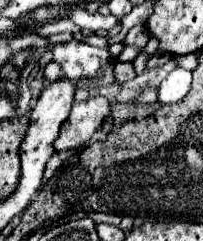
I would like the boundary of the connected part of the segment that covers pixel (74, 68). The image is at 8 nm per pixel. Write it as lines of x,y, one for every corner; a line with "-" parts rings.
72,39
66,43
52,45
50,51
52,51
52,61
60,63
62,81
74,81
92,75
102,75
98,85
108,85
114,81
114,77
110,77
114,61
110,61
108,49
92,47
84,41

